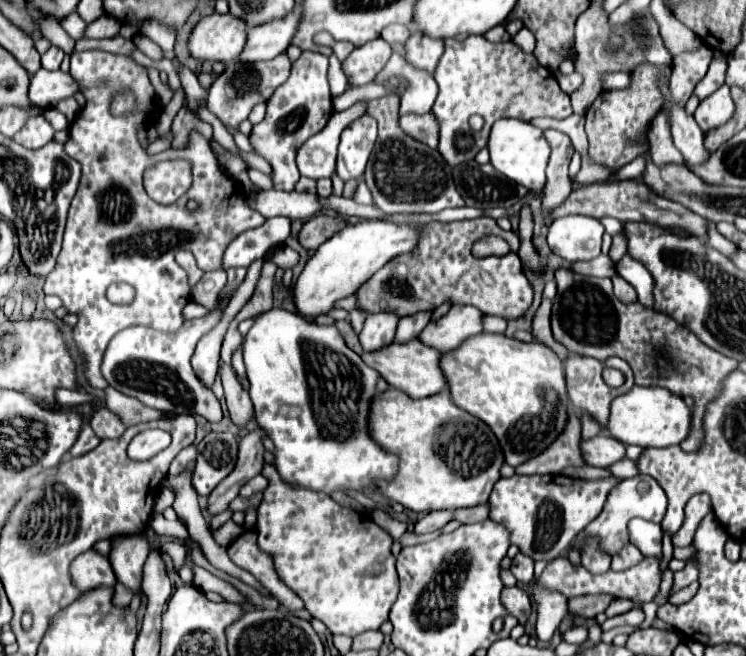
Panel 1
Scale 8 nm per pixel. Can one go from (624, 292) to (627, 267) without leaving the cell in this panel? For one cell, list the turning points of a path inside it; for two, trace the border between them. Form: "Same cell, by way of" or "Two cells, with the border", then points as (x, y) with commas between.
Two cells, with the border (617, 275), (620, 275), (624, 280), (626, 280), (627, 283), (630, 283), (632, 284), (632, 286), (634, 286), (635, 291), (638, 295), (638, 302)

